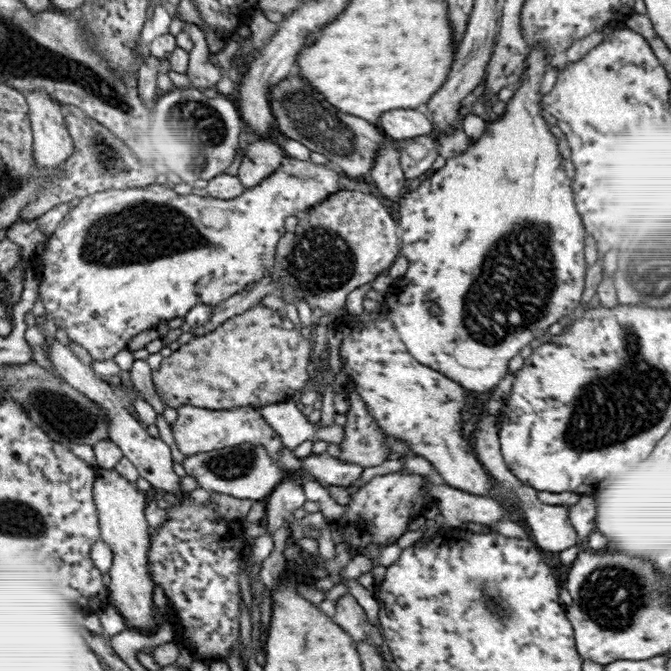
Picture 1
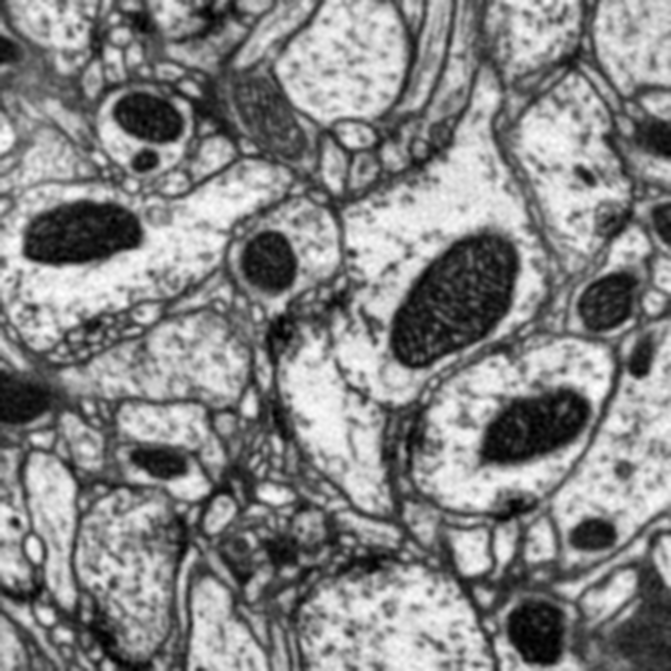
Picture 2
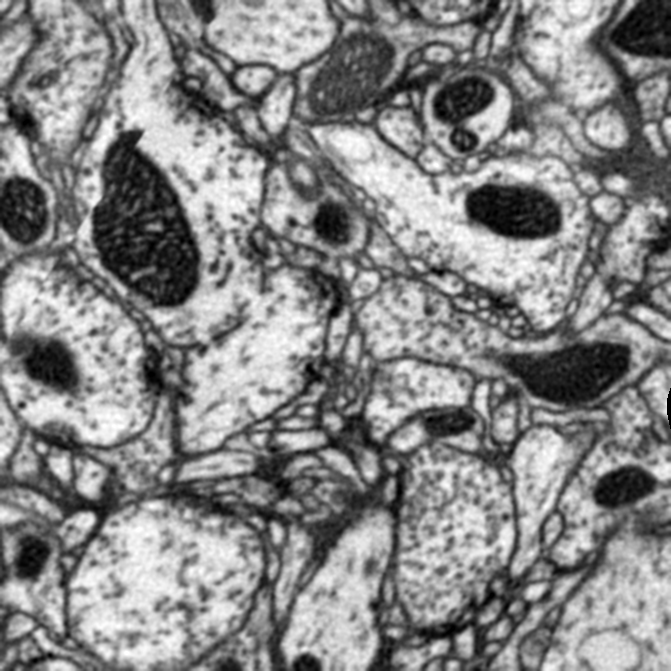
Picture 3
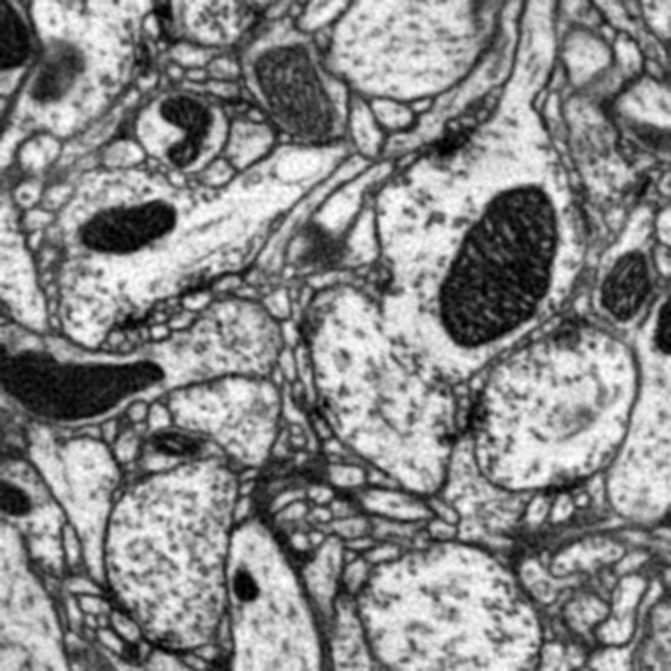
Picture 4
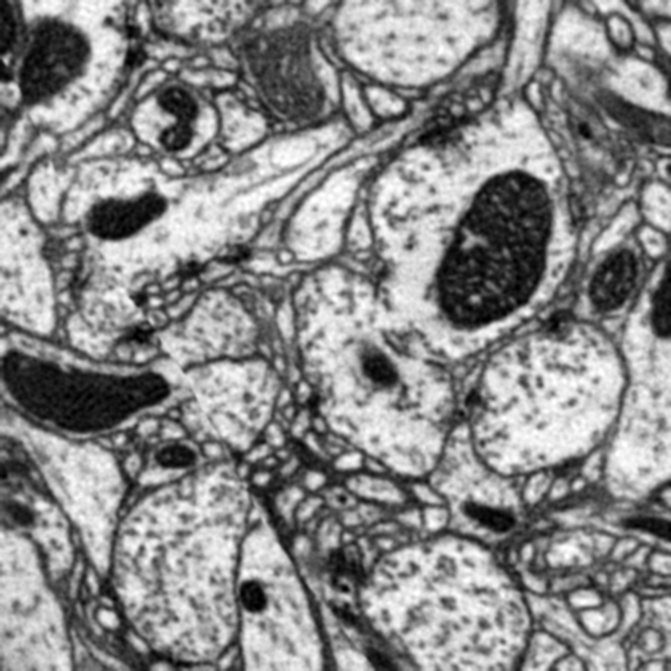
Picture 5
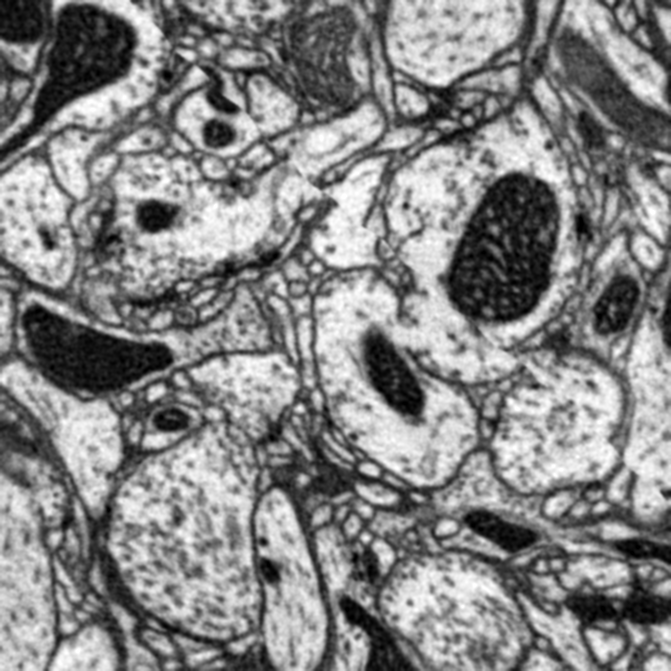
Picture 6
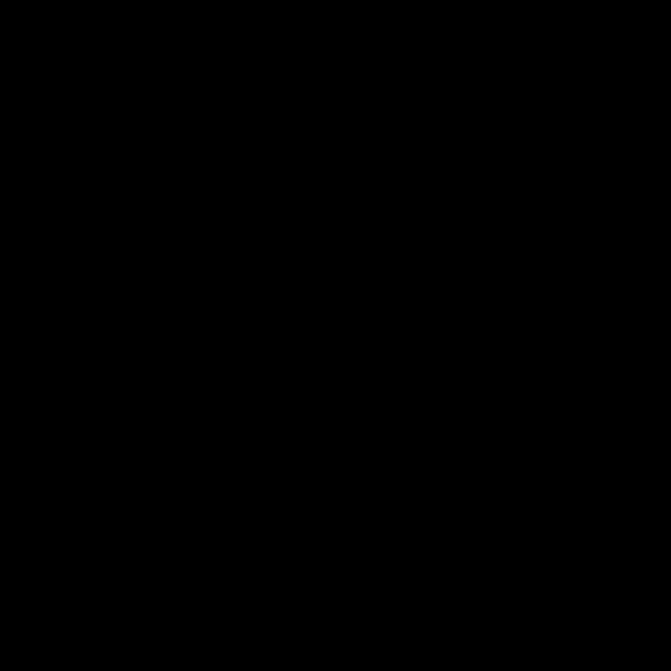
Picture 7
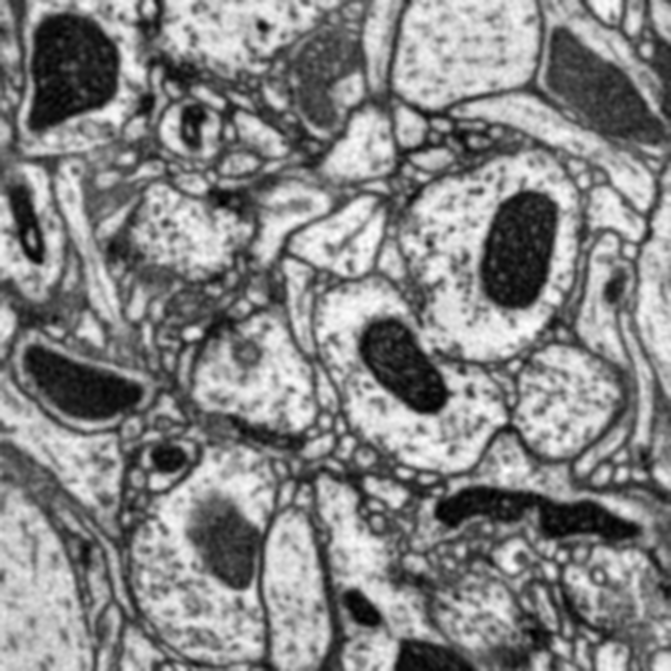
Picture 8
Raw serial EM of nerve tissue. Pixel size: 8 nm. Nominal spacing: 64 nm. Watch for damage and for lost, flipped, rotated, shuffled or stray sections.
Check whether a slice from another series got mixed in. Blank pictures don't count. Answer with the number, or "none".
none

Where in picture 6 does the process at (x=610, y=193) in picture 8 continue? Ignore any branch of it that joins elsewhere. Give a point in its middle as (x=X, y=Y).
(x=646, y=250)

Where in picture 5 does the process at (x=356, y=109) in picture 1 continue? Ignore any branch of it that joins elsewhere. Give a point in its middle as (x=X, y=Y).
(x=409, y=19)

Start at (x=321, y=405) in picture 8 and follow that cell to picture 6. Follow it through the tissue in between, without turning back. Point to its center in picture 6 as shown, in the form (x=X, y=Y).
(x=304, y=325)

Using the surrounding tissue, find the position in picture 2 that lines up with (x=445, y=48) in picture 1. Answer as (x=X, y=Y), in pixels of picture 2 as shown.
(x=393, y=67)

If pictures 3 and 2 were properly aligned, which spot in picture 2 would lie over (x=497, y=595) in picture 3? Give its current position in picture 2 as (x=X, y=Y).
(x=84, y=623)

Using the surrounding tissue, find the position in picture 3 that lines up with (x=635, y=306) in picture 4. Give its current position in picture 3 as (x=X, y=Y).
(x=14, y=234)

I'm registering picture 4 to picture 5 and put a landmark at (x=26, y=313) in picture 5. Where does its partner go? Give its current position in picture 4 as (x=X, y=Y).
(x=18, y=300)

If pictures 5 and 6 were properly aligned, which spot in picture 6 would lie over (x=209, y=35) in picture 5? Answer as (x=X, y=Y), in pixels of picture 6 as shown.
(x=246, y=13)

